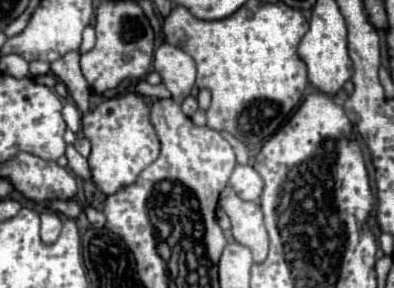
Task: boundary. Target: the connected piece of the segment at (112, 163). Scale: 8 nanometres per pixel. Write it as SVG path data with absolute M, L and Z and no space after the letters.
M136 92L104 100L96 110L86 112L82 116L82 134L92 144L88 164L92 182L102 194L114 194L130 186L138 174L160 154L160 140L154 126L150 124L150 104Z

